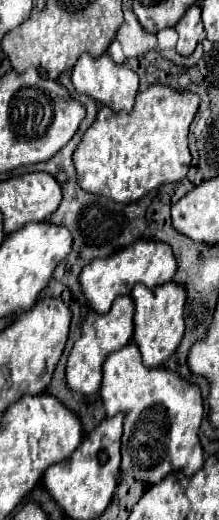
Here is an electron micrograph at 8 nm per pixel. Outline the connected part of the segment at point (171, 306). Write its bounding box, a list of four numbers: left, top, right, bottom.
[131,283,185,367]

